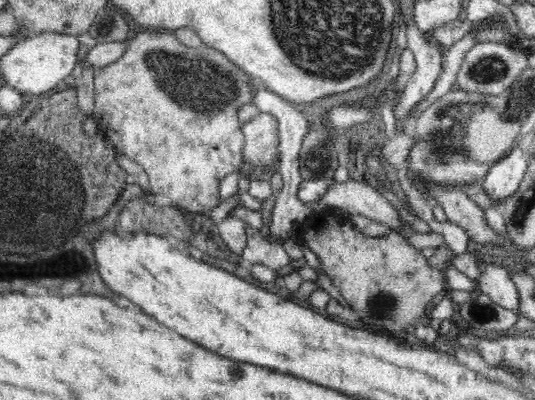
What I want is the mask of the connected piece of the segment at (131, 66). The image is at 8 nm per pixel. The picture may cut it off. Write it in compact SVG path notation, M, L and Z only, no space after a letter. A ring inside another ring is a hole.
M139 32L136 37L128 41L125 47L125 53L121 55L121 59L114 60L113 63L103 67L95 67L93 77L93 115L99 133L113 142L113 145L120 154L126 155L143 167L150 181L150 191L159 197L160 200L170 205L180 205L180 207L188 209L192 215L201 213L209 216L210 211L220 203L219 186L221 179L234 171L238 171L238 167L241 167L241 147L243 147L245 139L242 136L242 123L239 122L237 111L239 111L239 107L243 107L247 103L253 104L253 86L249 82L251 77L241 70L241 68L235 66L233 62L230 62L219 50L209 48L205 45L201 48L185 46L175 34L160 32Z

